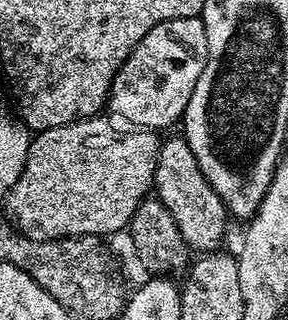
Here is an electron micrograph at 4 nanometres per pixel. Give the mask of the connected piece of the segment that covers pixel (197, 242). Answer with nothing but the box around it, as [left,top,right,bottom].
[153,136,227,252]

